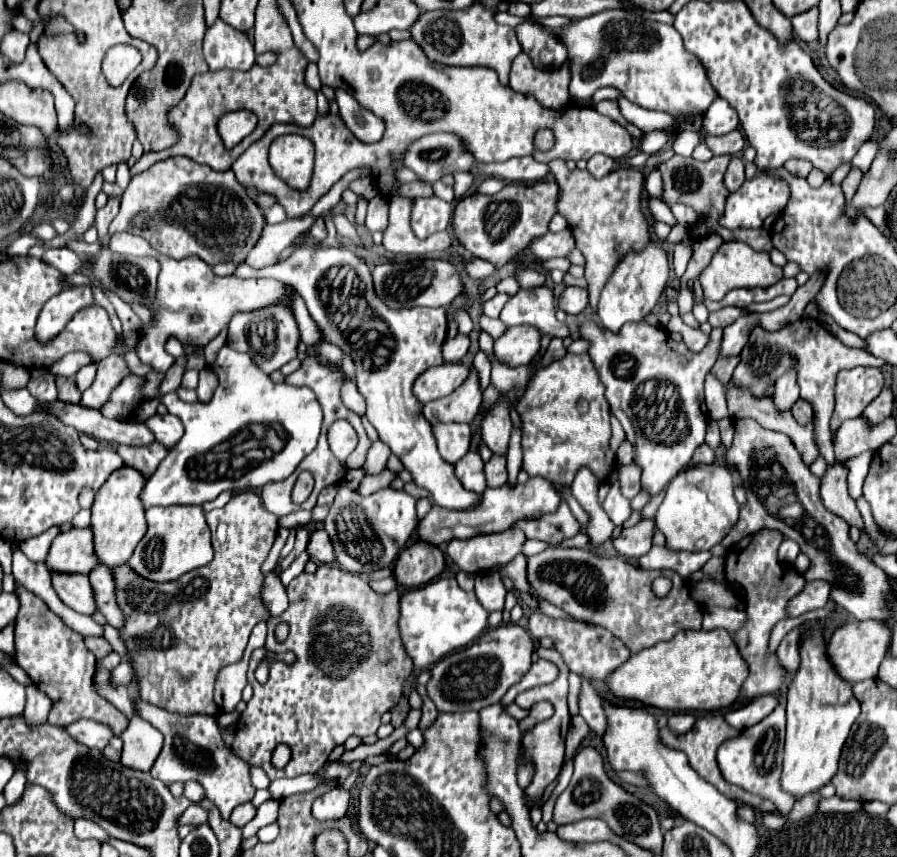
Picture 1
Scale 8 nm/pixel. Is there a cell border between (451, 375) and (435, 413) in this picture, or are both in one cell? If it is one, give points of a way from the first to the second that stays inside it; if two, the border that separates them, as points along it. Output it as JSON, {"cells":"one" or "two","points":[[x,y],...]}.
{"cells":"two","points":[[423,405],[438,400],[438,398],[449,396],[454,390],[463,386],[467,377],[471,374],[472,366]]}

